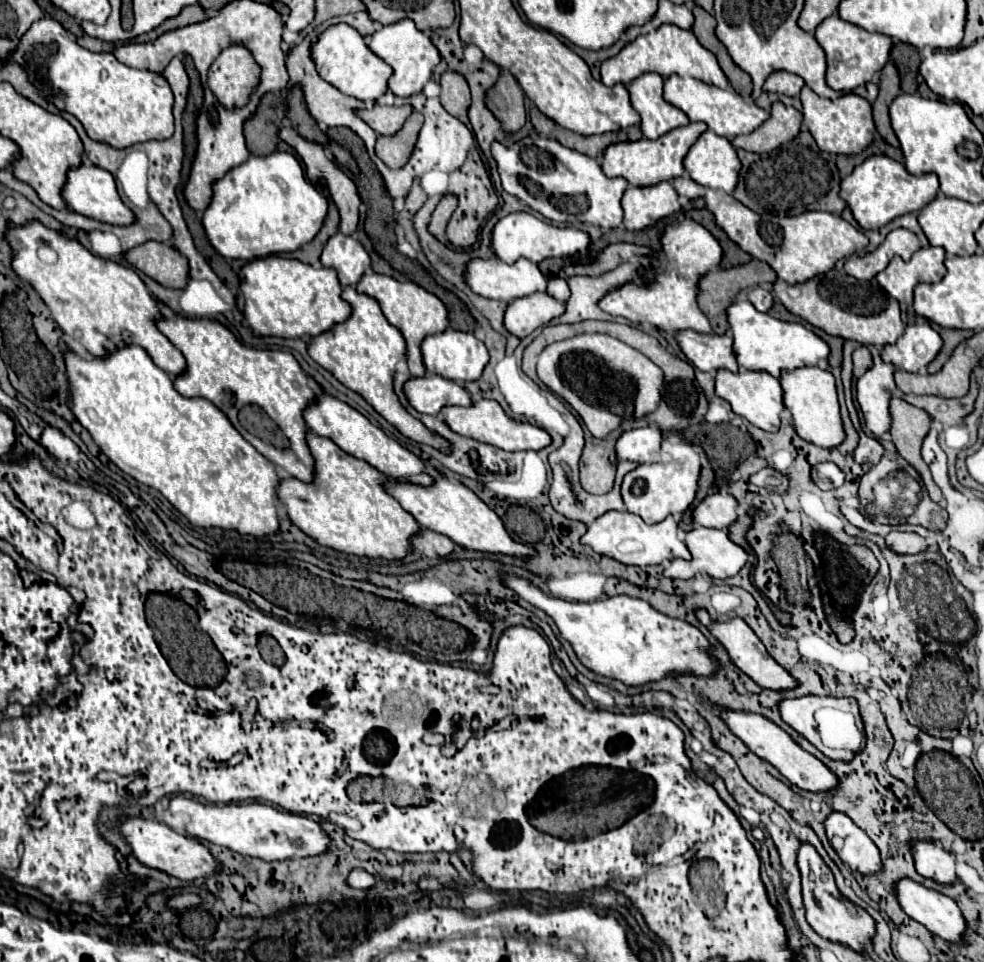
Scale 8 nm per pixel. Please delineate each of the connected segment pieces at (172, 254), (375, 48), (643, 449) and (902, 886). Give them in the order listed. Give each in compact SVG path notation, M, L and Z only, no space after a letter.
M146 242L124 256L132 266L166 288L184 288L188 284L188 258L164 242Z
M402 20L390 26L380 26L370 38L368 38L368 48L380 56L386 64L390 64L394 68L394 76L390 78L390 92L394 92L396 96L412 96L412 94L420 94L424 84L430 80L432 70L438 66L440 62L440 52L438 48L432 44L432 40L420 32L416 28L414 22L410 20Z
M644 426L624 432L616 442L616 450L620 460L626 458L644 464L660 460L660 444L662 444L662 430L656 426Z
M900 878L894 882L894 894L902 910L916 922L924 924L936 936L958 942L966 922L962 922L962 912L956 902L938 890L926 888L912 878Z

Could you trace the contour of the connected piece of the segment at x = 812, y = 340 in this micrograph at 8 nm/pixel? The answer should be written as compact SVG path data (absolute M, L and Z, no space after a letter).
M738 300L734 306L730 306L728 322L734 334L734 352L738 356L738 364L746 370L768 372L774 378L780 378L782 368L796 370L804 366L818 366L830 356L830 346L812 330L798 322L782 322L766 312L758 312L748 300Z

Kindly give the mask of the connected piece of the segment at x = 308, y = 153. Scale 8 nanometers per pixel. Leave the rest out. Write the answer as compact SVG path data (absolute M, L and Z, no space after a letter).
M288 120L282 124L280 138L282 138L284 142L288 142L288 144L300 154L300 158L302 158L304 164L306 164L308 178L310 178L312 182L320 182L320 184L326 186L326 190L330 192L334 204L336 204L338 210L340 210L340 218L342 218L342 220L340 220L340 230L342 230L344 234L352 234L352 232L358 228L358 220L360 220L360 210L358 210L358 208L360 208L360 204L362 204L354 180L352 180L350 176L346 176L344 170L342 170L338 164L334 164L334 162L326 156L326 150L324 150L322 144L318 144L318 142L314 142L314 140L302 138L302 136L292 128L292 124L290 124Z

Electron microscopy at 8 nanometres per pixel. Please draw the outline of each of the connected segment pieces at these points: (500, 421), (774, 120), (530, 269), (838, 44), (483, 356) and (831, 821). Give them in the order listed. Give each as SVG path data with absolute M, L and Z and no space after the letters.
M480 400L480 402L474 402L474 406L468 406L468 408L446 406L446 410L442 410L442 414L444 414L446 424L454 432L466 434L468 438L474 438L474 440L484 442L484 444L498 446L502 450L510 450L510 452L518 452L518 450L542 450L542 448L546 448L546 446L552 444L552 438L550 438L550 434L544 428L538 428L534 424L518 422L518 420L510 418L496 400Z
M776 102L770 110L770 118L758 130L754 130L754 134L738 136L732 140L732 144L736 148L744 148L756 154L770 152L780 144L794 140L800 132L800 124L802 124L802 116L796 108Z
M490 256L486 260L482 258L474 258L470 264L468 264L468 270L466 270L466 282L468 286L484 296L484 298L492 298L492 300L504 300L504 302L512 302L516 298L524 298L524 296L530 296L534 292L546 292L546 278L544 274L540 272L538 264L526 260L526 258L520 258L516 264L506 264L502 260L498 260L496 256Z
M832 14L818 26L816 38L818 38L820 46L824 48L826 60L828 60L826 82L832 90L838 90L838 92L852 92L854 88L858 88L866 82L872 82L876 78L876 74L888 62L890 50L892 50L890 36L866 32L864 28L860 28L852 22L842 20L838 14Z
M448 328L446 332L440 334L432 334L422 342L422 356L424 356L424 364L426 370L430 374L438 374L442 378L448 378L452 382L468 382L468 380L478 380L486 368L486 364L490 362L490 354L488 348L484 346L484 342L480 342L474 334L470 332L458 332Z
M832 812L826 822L826 836L832 848L850 870L872 874L882 870L876 844L844 812Z

